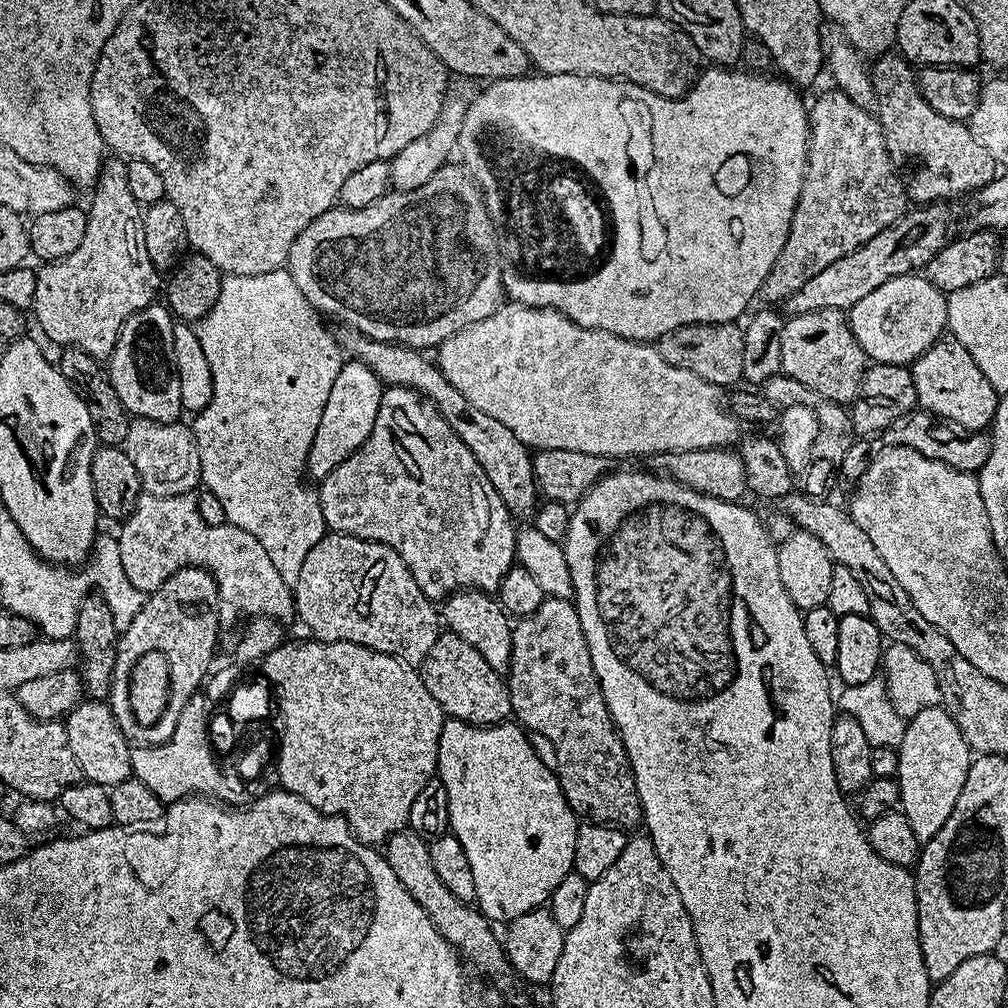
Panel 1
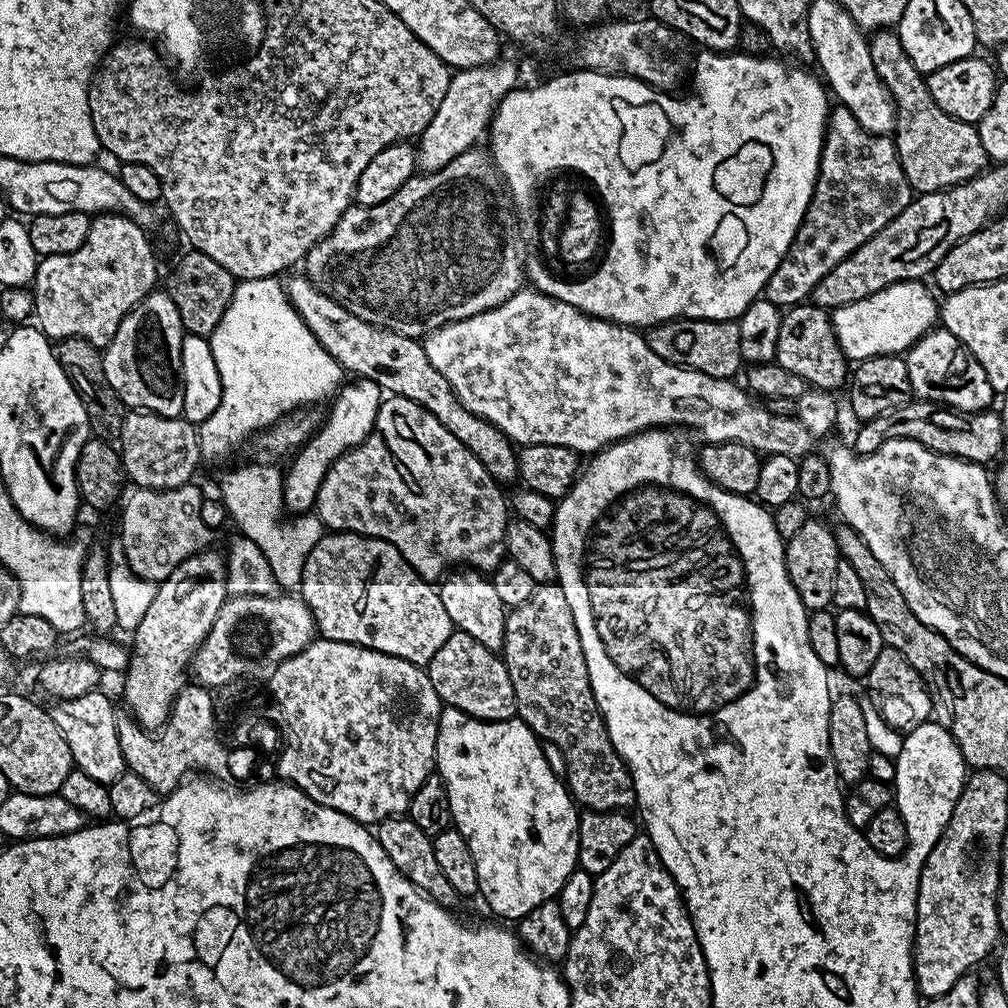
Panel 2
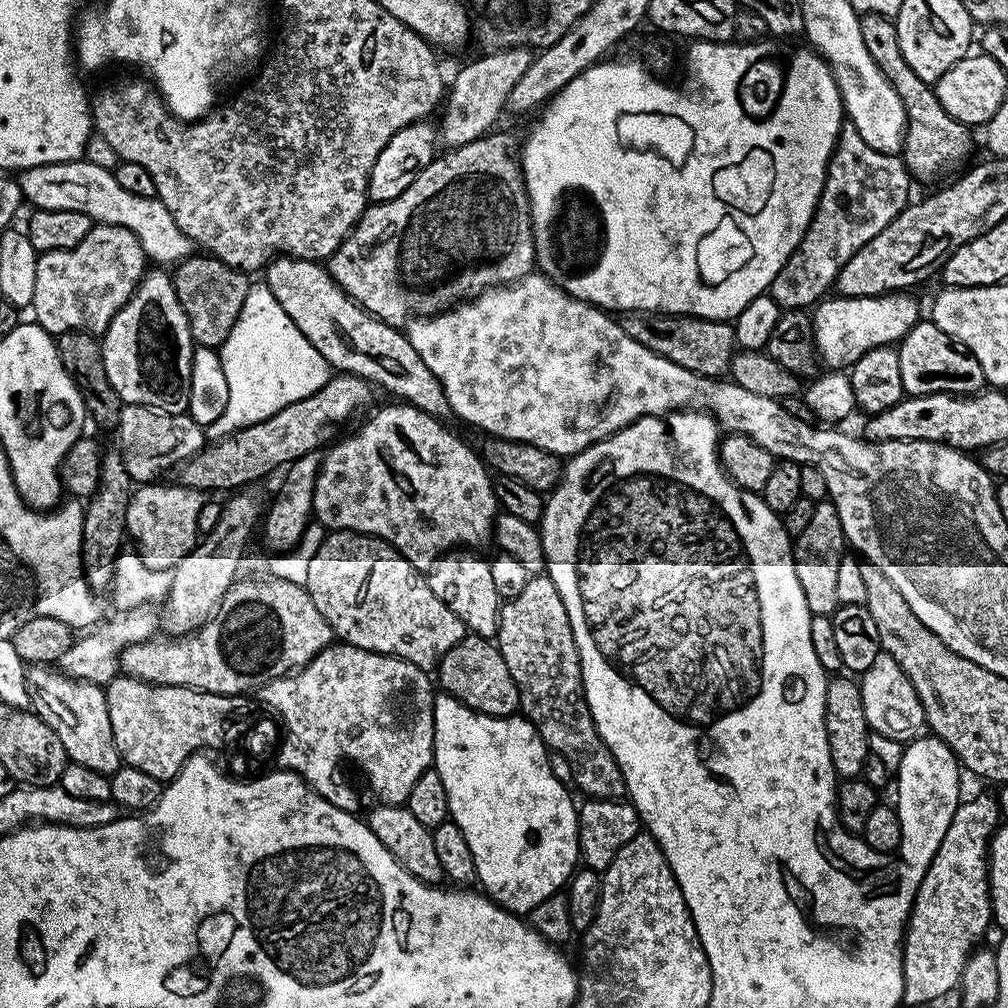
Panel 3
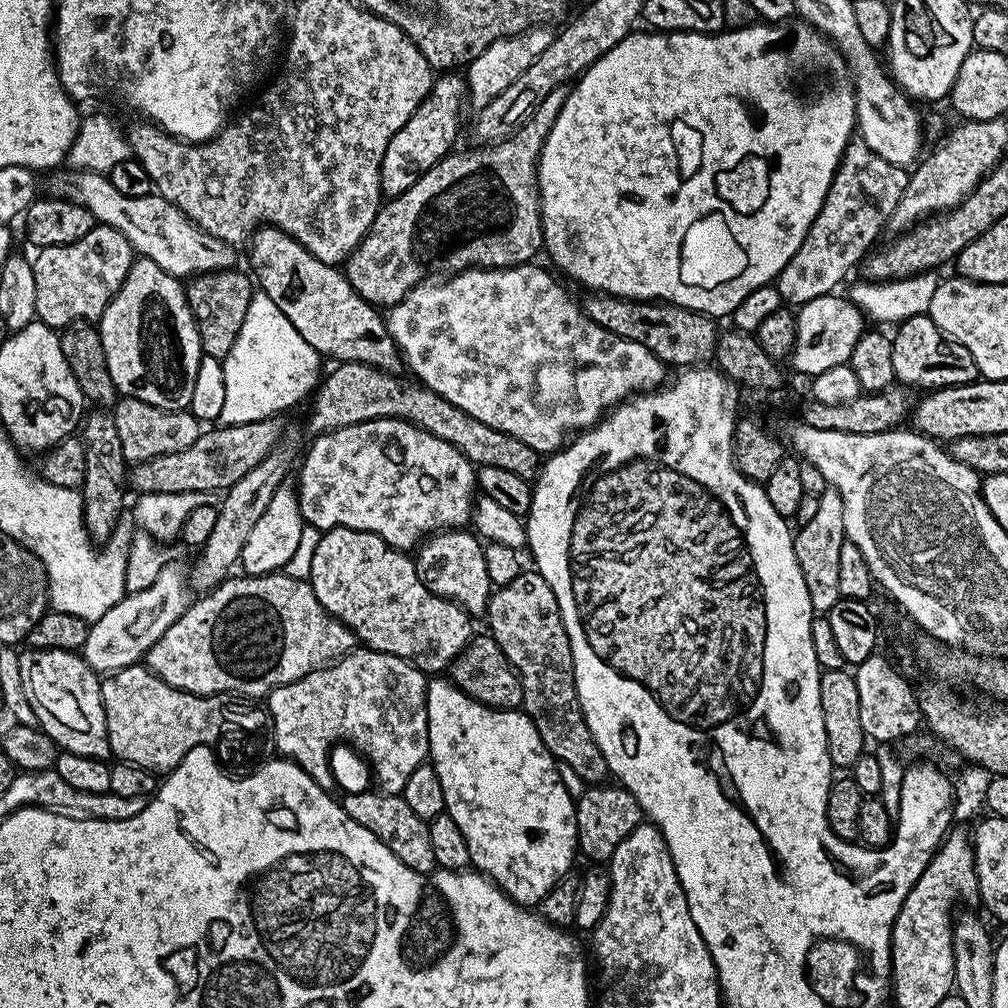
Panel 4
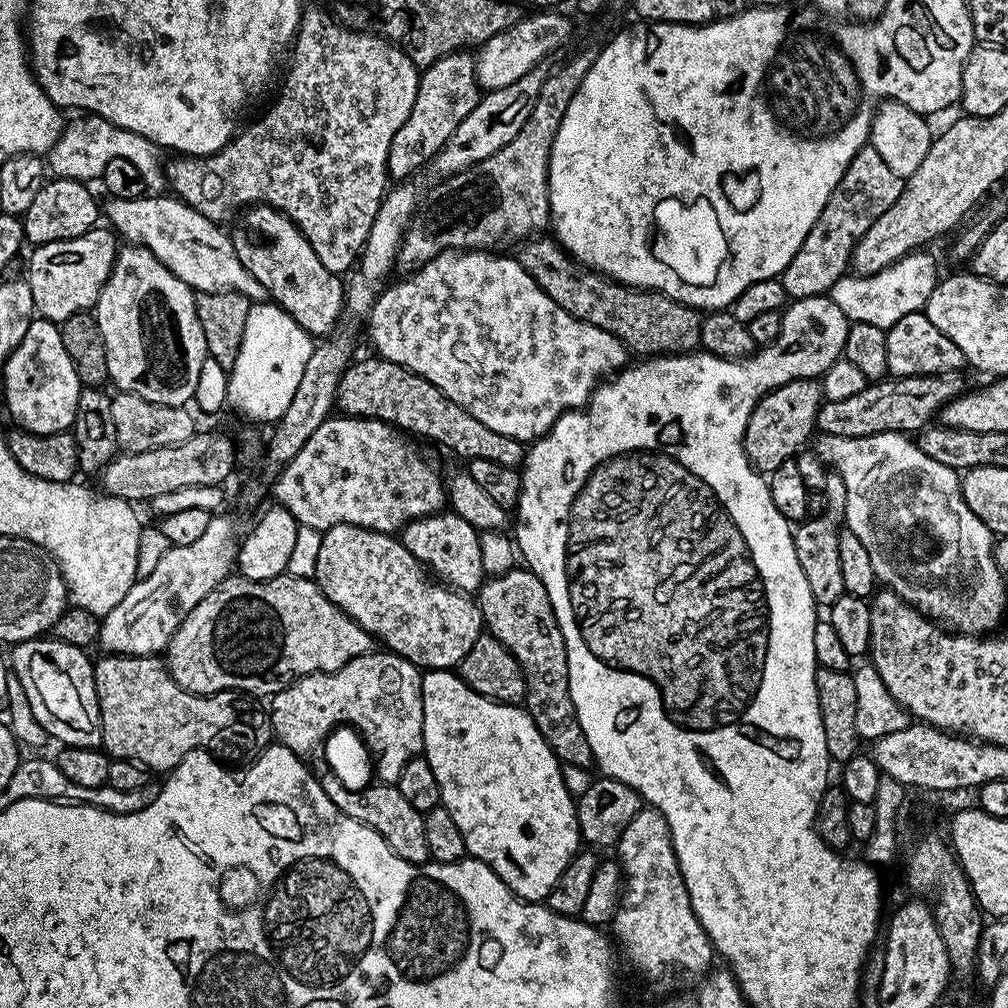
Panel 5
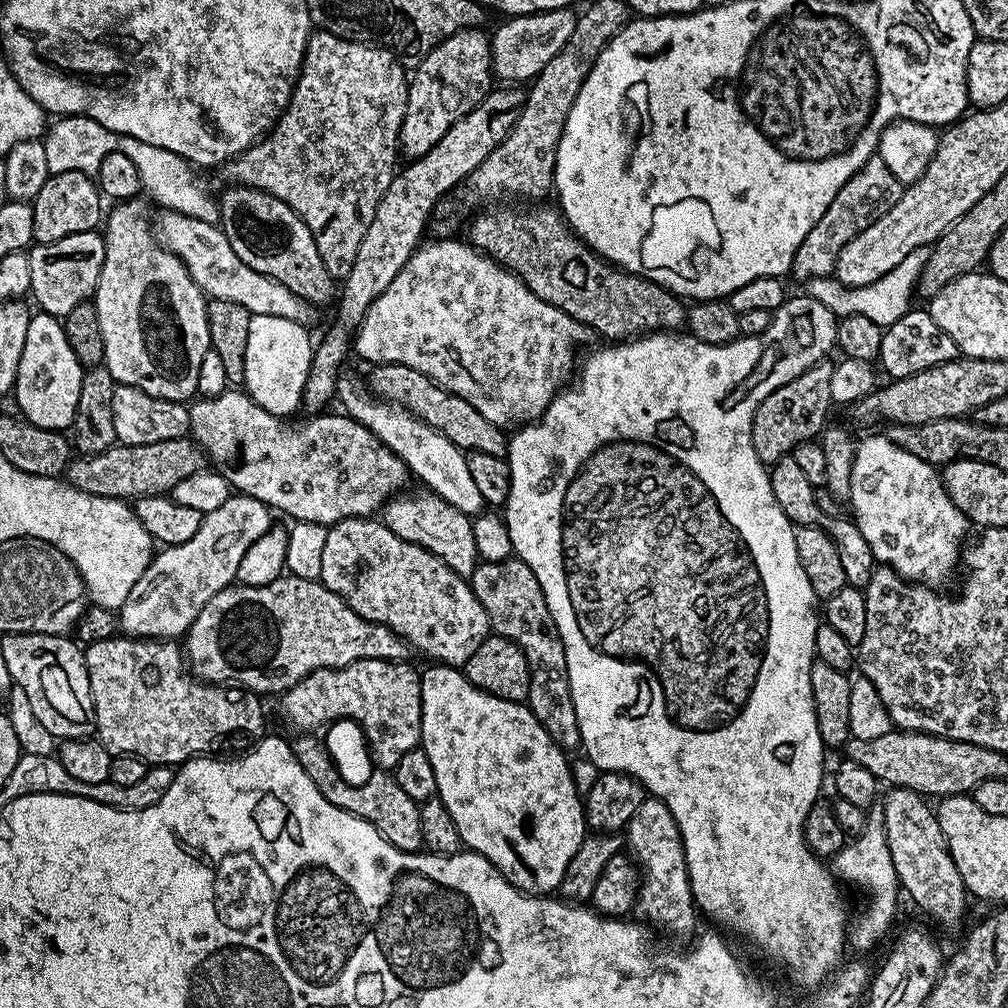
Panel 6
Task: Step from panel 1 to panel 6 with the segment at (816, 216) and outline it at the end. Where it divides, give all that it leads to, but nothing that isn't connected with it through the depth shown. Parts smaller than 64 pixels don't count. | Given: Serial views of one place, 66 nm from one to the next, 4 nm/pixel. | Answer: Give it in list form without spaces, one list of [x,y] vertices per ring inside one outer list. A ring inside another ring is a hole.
[[[880,155],[869,158],[844,183],[842,190],[838,190],[838,194],[834,194],[834,202],[830,202],[830,206],[826,206],[826,214],[822,214],[822,218],[818,218],[818,222],[814,222],[810,234],[806,234],[806,238],[802,238],[802,246],[798,246],[792,259],[791,275],[796,275],[800,282],[832,276],[836,270],[838,254],[842,254],[842,246],[846,246],[846,242],[850,242],[850,238],[862,234],[862,230],[866,230],[866,226],[870,226],[870,222],[878,222],[878,218],[882,218],[882,214],[886,214],[886,210],[890,210],[890,206],[894,206],[894,202],[898,202],[904,189],[905,185],[901,184],[898,178],[894,178],[894,174],[890,174],[890,166],[886,166],[886,162],[882,162]]]

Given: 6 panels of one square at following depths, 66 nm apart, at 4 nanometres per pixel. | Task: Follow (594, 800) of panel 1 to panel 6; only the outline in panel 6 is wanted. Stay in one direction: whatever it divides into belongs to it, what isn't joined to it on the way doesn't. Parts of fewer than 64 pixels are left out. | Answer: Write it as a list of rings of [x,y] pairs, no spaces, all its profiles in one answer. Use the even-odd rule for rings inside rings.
[[[518,558],[480,562],[471,574],[470,583],[478,602],[482,602],[482,610],[486,610],[489,629],[495,635],[514,642],[522,654],[526,654],[530,666],[530,694],[526,706],[557,746],[565,750],[579,749],[578,714],[570,694],[566,650],[558,626],[546,606],[546,594],[542,594],[542,586],[538,578],[534,578],[534,570]]]

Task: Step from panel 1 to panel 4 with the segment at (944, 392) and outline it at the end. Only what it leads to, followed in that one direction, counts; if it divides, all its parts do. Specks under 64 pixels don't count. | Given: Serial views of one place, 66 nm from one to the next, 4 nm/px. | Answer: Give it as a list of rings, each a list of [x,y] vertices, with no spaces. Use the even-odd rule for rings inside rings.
[[[925,314],[910,317],[898,324],[892,336],[892,357],[894,358],[894,374],[901,385],[909,384],[920,390],[937,388],[953,388],[959,384],[972,384],[980,376],[978,366],[974,362],[974,354],[966,350],[951,336],[945,336],[931,316]]]

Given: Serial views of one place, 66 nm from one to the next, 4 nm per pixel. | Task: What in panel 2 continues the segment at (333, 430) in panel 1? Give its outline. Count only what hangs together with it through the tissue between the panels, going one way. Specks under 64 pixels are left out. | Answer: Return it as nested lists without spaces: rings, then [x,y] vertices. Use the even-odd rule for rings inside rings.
[[[352,378],[349,381],[349,384],[347,381],[335,393],[334,399],[331,401],[333,404],[332,410],[328,414],[328,421],[325,424],[321,423],[312,433],[308,443],[291,457],[292,465],[289,466],[288,472],[286,468],[283,473],[284,507],[289,513],[311,513],[318,490],[322,486],[322,478],[326,478],[332,463],[342,454],[356,448],[372,432],[382,403],[382,390],[373,380]]]

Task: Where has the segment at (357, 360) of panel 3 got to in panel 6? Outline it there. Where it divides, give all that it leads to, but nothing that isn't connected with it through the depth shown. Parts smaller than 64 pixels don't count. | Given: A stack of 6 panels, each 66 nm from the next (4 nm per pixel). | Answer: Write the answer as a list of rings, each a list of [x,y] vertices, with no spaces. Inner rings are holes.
[[[228,186],[218,196],[220,208],[219,227],[223,228],[230,246],[234,246],[234,254],[250,266],[250,270],[258,270],[258,274],[266,274],[266,278],[274,278],[274,282],[282,282],[286,290],[290,290],[298,298],[308,304],[319,306],[328,299],[333,299],[334,277],[322,266],[322,254],[318,254],[318,246],[314,242],[314,234],[310,234],[310,226],[294,214],[286,202],[274,198],[257,188]]]

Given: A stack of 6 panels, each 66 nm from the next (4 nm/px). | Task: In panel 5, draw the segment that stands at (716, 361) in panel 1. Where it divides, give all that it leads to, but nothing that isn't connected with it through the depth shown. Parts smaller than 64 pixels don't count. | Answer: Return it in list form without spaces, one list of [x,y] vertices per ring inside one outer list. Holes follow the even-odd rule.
[[[529,239],[519,249],[518,259],[534,282],[538,282],[538,286],[542,286],[542,290],[546,290],[546,294],[566,310],[566,314],[574,314],[574,318],[590,322],[598,326],[598,330],[606,330],[606,334],[614,334],[633,353],[644,352],[640,354],[658,357],[692,354],[700,348],[704,321],[701,309],[691,308],[649,288],[630,288],[627,284],[619,284],[617,280],[593,272],[572,259],[555,239],[544,239]]]

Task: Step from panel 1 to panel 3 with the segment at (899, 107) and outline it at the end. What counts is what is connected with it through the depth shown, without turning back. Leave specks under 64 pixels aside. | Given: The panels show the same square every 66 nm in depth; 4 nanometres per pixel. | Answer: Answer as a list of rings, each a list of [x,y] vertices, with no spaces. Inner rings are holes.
[[[865,12],[861,15],[862,38],[866,42],[866,51],[874,62],[878,62],[878,70],[886,74],[890,86],[898,90],[898,98],[902,98],[902,106],[906,110],[907,126],[904,128],[904,147],[902,159],[908,168],[909,177],[920,180],[932,180],[951,168],[956,168],[972,152],[972,136],[969,125],[958,122],[942,110],[942,102],[938,102],[936,89],[927,84],[914,70],[910,70],[910,62],[902,58],[902,46],[898,46],[898,30],[896,21],[891,16]]]

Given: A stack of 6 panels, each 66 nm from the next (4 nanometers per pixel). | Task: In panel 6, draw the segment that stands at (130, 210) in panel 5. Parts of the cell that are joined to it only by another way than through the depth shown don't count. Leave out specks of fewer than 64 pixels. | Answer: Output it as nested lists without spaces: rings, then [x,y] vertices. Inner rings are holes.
[[[164,210],[159,214],[161,216],[155,217],[154,220],[154,232],[161,246],[167,252],[173,252],[184,263],[190,278],[204,291],[205,297],[237,303],[239,306],[244,306],[256,318],[272,316],[268,318],[276,322],[311,325],[313,305],[298,298],[290,290],[286,290],[286,286],[282,286],[282,282],[274,282],[274,278],[266,278],[266,274],[258,274],[258,270],[250,270],[250,266],[246,266],[246,262],[242,262],[242,258],[238,258],[238,254],[234,254],[234,246],[230,246],[223,228],[210,222],[199,221],[198,218],[187,217],[182,213]]]

